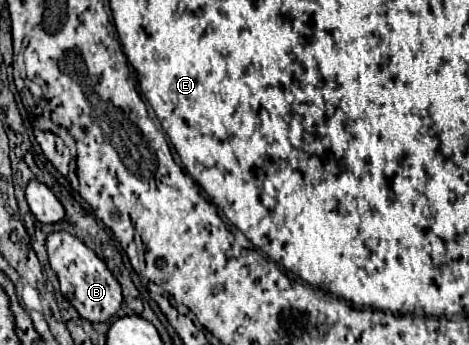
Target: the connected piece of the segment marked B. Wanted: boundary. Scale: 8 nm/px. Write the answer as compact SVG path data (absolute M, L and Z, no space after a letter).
M53 231L45 239L49 265L55 271L63 297L77 309L77 313L93 323L107 321L111 315L115 315L123 303L121 287L107 269L107 265L77 237L73 237L67 231Z

